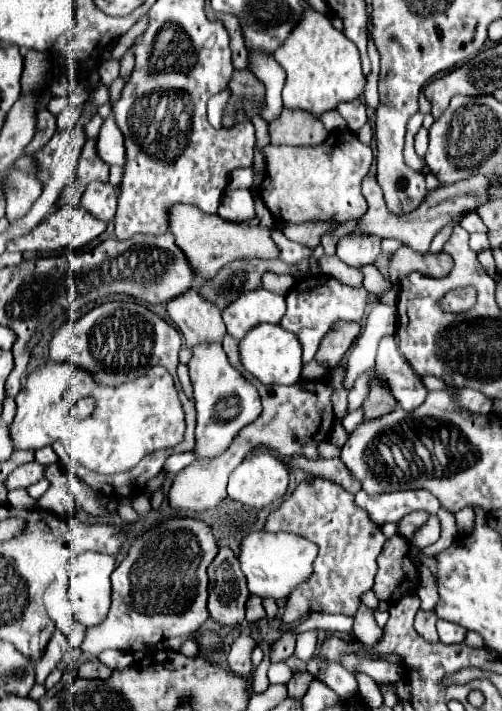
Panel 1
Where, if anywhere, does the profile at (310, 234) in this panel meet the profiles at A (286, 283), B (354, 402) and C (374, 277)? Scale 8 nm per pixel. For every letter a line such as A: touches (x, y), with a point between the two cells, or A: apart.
A: apart
B: apart
C: apart

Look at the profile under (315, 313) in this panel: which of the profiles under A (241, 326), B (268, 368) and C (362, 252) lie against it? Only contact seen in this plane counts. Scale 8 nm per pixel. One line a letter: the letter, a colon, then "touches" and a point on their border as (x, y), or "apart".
A: touches (285, 311)
B: touches (297, 340)
C: apart

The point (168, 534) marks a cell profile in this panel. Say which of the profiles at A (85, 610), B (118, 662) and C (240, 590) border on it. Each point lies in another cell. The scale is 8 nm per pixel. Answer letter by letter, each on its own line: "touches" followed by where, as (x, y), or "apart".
A: touches (110, 599)
B: touches (114, 649)
C: touches (208, 582)

